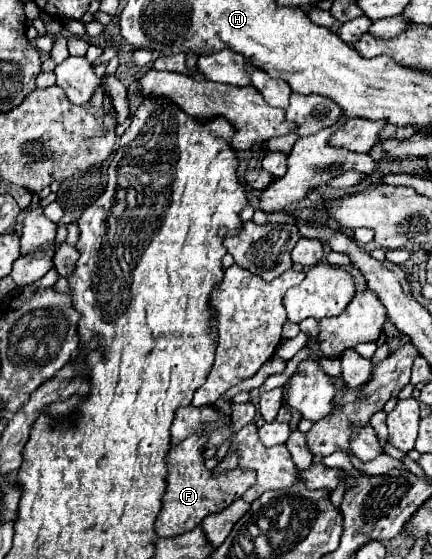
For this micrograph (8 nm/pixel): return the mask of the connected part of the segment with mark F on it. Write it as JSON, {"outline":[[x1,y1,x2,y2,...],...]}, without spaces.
{"outline":[[190,435,182,443,170,449,168,453,168,489,162,497,162,509,156,519,158,537,176,537,182,533,192,531,196,525,202,523,204,517,212,513,224,511,236,499,244,495,246,489,256,483,256,471,234,467,214,475,212,469,204,467,204,435]]}

